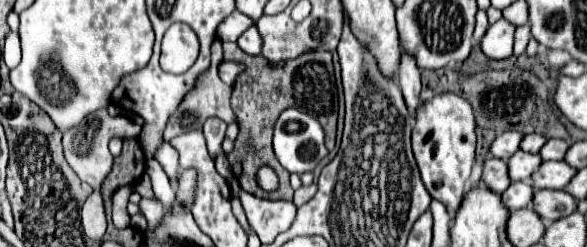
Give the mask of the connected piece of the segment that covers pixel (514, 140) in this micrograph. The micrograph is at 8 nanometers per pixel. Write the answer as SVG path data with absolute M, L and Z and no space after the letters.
M503 132L495 138L495 142L491 144L491 154L497 156L497 158L511 158L517 150L519 150L519 144L521 144L521 138L523 134L517 134L517 132Z

